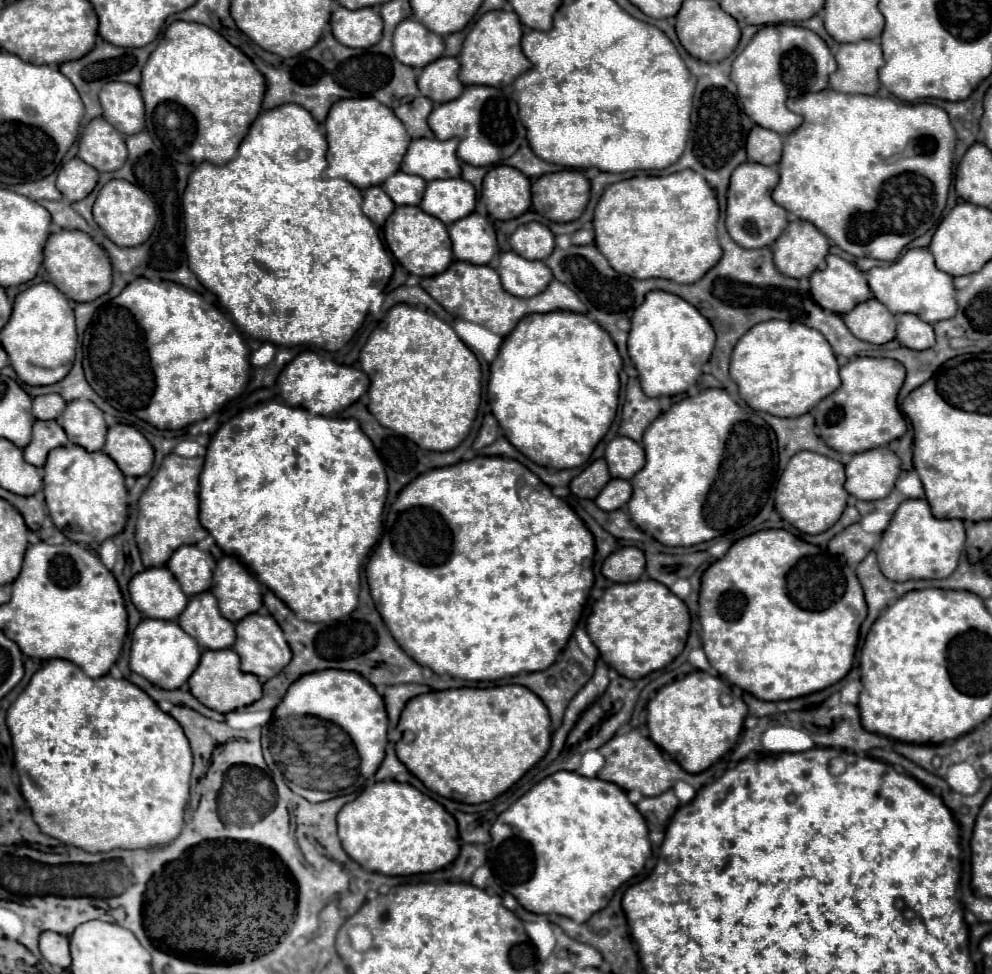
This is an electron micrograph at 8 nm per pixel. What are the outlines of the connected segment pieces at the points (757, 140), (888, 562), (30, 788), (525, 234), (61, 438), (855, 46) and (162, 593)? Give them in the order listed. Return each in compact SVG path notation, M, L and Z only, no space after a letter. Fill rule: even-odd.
M756 125L756 127L752 129L752 133L748 135L746 151L748 151L748 159L750 159L750 161L774 167L774 165L780 163L782 139L780 139L780 135L776 135L774 131Z
M908 499L896 509L888 529L882 533L882 541L876 551L878 565L884 573L884 577L888 577L892 581L944 579L944 577L952 575L952 571L956 569L965 539L963 521L960 519L936 519L930 513L926 499Z
M52 659L32 675L28 687L20 693L20 697L8 709L6 725L12 735L14 763L16 763L16 771L20 777L20 791L42 833L58 839L64 845L72 845L88 853L106 853L114 849L162 849L180 835L184 827L184 811L190 799L190 773L192 773L190 743L180 723L172 715L164 713L156 705L156 701L152 701L148 693L144 693L140 687L132 685L126 679L114 679L110 675L92 679L84 675L84 671L78 665L64 661L64 659Z
M526 223L520 225L510 235L510 247L524 259L546 259L554 251L554 235L542 223Z
M36 421L32 429L32 441L24 449L24 459L30 465L42 467L52 449L66 445L66 433L56 421Z
M874 41L840 45L836 53L838 69L830 77L830 87L840 93L874 95L880 87L878 69L884 65L882 49Z
M152 567L134 575L128 591L136 609L150 619L176 621L188 603L180 583L166 567Z

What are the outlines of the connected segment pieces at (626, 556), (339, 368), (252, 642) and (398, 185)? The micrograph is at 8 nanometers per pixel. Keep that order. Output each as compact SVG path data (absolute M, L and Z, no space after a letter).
M624 547L624 549L612 553L604 561L602 575L616 583L638 581L644 573L644 565L646 565L644 553L638 547Z
M304 351L296 359L292 359L284 371L278 377L278 387L280 387L280 399L276 403L286 403L292 407L302 407L308 409L310 413L320 413L320 415L332 415L336 411L342 411L356 403L366 391L368 391L368 375L348 367L348 365L338 365L332 361L326 361L314 351Z
M252 613L252 615L244 617L244 621L236 623L236 635L238 637L234 643L234 651L240 655L242 669L246 673L254 673L260 679L270 679L270 677L276 677L292 659L292 653L284 639L284 633L272 615Z
M398 171L396 175L388 177L388 181L384 181L382 189L390 195L396 205L420 205L426 181L422 177Z

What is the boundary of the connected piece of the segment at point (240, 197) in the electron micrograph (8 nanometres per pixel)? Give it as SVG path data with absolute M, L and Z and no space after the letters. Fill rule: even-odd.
M280 105L276 109L264 111L258 115L258 119L252 123L246 139L242 141L236 157L218 167L212 163L202 163L192 177L188 179L188 189L184 191L184 221L186 221L186 253L188 253L188 263L190 269L196 273L198 281L210 289L212 293L218 295L222 307L228 311L232 321L238 325L242 333L252 335L254 339L260 341L270 341L278 347L290 347L290 345L316 345L326 351L338 351L362 325L370 301L380 295L390 281L393 271L393 258L383 243L378 229L374 227L372 221L362 213L362 191L356 189L352 183L340 178L327 178L326 167L326 133L322 123L318 123L304 107L300 105ZM298 149L304 149L308 153L306 159L298 159Z

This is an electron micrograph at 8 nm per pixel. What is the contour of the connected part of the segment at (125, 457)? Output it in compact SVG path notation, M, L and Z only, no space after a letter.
M114 425L108 429L106 445L102 449L110 455L124 475L140 477L152 469L154 449L146 437L130 425Z

